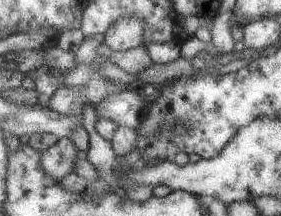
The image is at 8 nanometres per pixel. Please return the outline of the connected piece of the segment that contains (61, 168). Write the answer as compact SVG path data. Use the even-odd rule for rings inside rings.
M62 138L42 151L41 164L47 174L53 175L60 181L64 175L74 171L74 165L78 160L76 145L70 138Z

